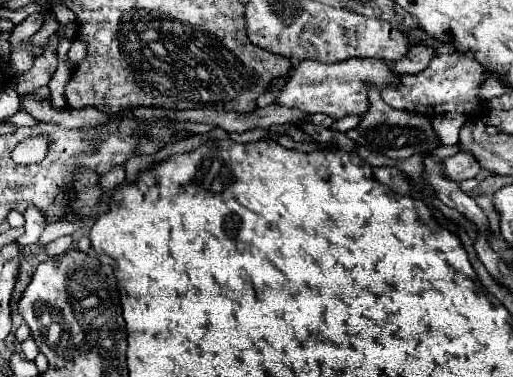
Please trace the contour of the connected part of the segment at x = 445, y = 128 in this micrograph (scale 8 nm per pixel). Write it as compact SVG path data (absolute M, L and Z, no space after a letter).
M446 113L433 119L433 129L441 145L455 145L459 132L468 116L460 113Z

